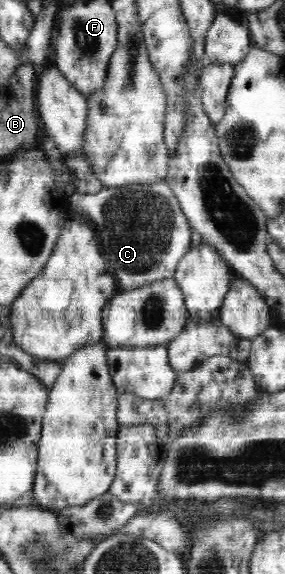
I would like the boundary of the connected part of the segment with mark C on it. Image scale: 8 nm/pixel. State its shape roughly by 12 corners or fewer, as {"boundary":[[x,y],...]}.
{"boundary":[[166,179],[84,194],[116,293],[173,278],[192,228]]}

